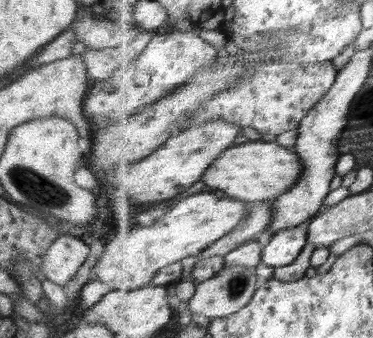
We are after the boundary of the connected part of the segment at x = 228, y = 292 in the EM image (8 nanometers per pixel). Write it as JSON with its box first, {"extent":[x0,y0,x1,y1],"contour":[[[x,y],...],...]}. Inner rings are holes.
{"extent":[188,265,259,319],"contour":[[[227,265],[216,277],[200,282],[196,295],[188,302],[189,309],[195,315],[205,315],[210,319],[231,317],[242,311],[255,297],[259,290],[257,268],[244,265]]]}

